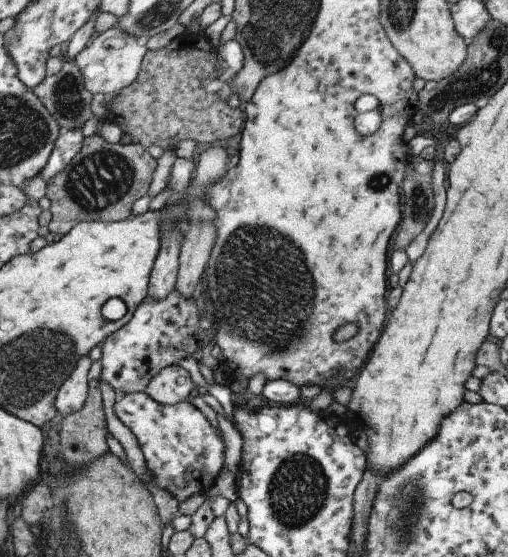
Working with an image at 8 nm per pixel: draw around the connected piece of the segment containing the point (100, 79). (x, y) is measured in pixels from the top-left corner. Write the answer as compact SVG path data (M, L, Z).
M116 25L102 33L96 33L76 54L74 61L81 74L84 88L92 94L99 92L107 96L112 92L120 92L131 84L139 73L142 57L147 51L144 43L140 44L135 36Z

